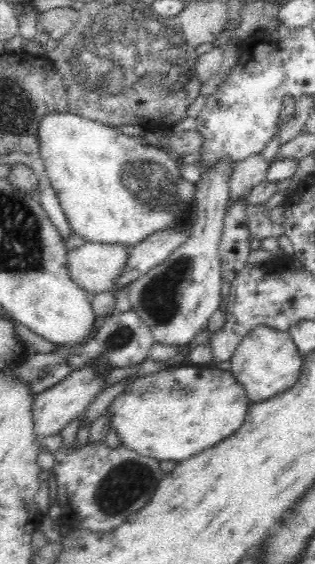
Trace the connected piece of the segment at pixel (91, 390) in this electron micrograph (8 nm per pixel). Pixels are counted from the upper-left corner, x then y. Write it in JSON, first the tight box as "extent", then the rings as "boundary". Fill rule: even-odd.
{"extent":[32,354,111,440],"boundary":[[[100,354],[89,359],[89,363],[85,363],[83,367],[72,368],[71,373],[53,387],[38,391],[32,405],[35,436],[40,440],[49,435],[61,434],[72,421],[80,420],[87,406],[105,389],[107,375],[104,373],[111,368],[108,359]]]}

